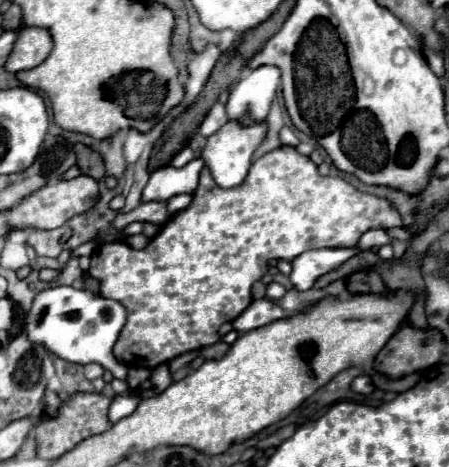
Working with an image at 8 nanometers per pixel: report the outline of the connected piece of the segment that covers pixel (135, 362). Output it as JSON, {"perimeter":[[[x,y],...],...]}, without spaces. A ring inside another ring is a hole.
{"perimeter":[[[287,145],[253,161],[245,181],[231,189],[219,187],[205,167],[193,203],[175,213],[145,249],[137,251],[123,241],[107,241],[95,257],[91,255],[89,275],[93,277],[95,269],[101,295],[117,299],[127,309],[127,323],[119,333],[113,355],[125,365],[155,369],[181,353],[213,345],[219,341],[219,327],[249,307],[251,287],[267,273],[269,259],[293,261],[309,249],[355,247],[365,231],[391,227],[403,227],[403,221],[389,199],[361,193],[343,177],[319,175],[309,157]]]}

